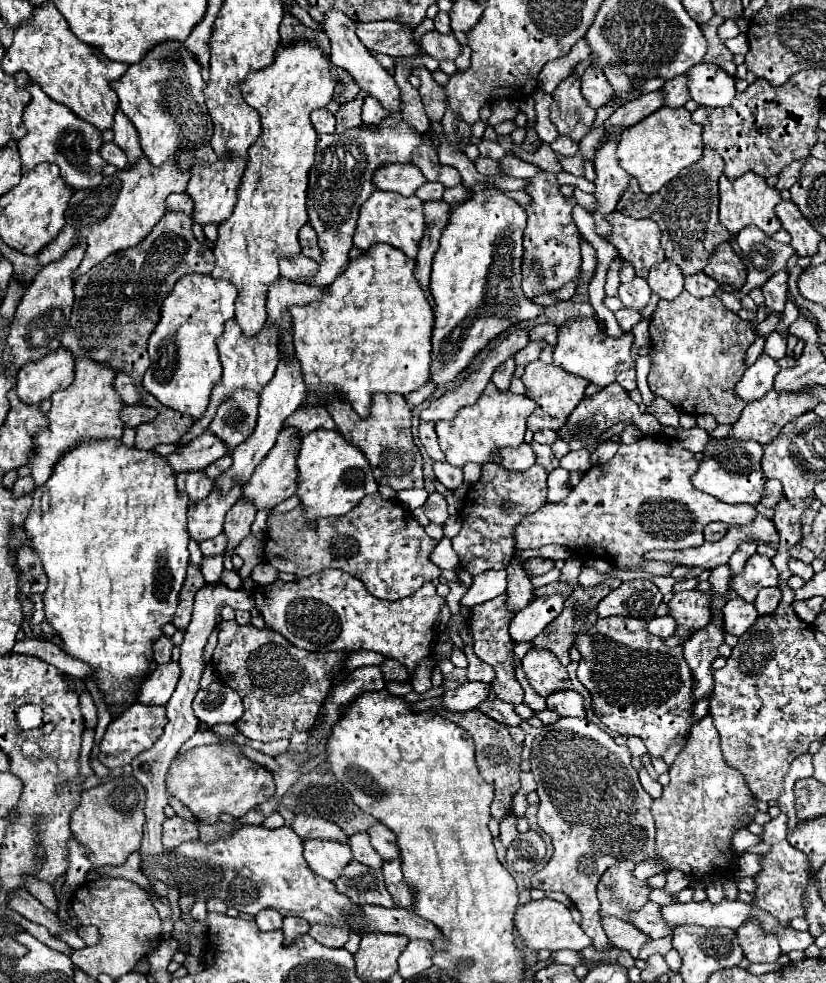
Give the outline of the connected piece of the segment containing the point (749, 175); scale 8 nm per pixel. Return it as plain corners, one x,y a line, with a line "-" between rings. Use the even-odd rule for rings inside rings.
746,172
744,176
740,176
736,180
720,176
720,222
728,228
730,234
738,234
744,226
750,226
750,224
758,226
768,236
778,232
782,226
774,214
774,206
780,200
782,200
780,192
776,188
770,188
766,184
766,178
762,178
754,172

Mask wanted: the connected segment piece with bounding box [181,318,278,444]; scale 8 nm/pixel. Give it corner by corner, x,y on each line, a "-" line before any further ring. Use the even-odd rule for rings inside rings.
228,320
224,324
224,334
218,338
218,350
220,350
220,362
224,366
222,378
218,382
218,388
214,388
212,398
210,398
210,406
208,406
203,417
194,423
181,438
181,444
186,444
202,434
209,426
211,420
216,414
216,408
220,406
220,402
230,396
234,390
238,388
248,388
254,392
262,392
262,388
272,380
276,366
278,366
278,328
276,326
268,326
264,324
264,328
254,334
254,336
244,336
240,326
236,324
236,320

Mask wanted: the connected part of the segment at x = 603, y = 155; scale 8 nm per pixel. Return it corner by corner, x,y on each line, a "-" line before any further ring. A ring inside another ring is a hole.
612,128
606,140
596,148
596,156
594,156
594,168
596,168
594,196
598,198
598,210
592,216
596,220
596,232
602,238
610,234
610,224
606,224
606,214
616,210
616,202
620,200
622,192
628,188
628,182
632,178
618,164
616,148
620,142
620,134
622,134
620,128

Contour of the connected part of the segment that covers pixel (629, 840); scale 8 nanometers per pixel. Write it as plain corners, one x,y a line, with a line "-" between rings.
560,718
556,724
544,726
548,734
540,740
540,748
532,750
532,774
538,784
538,826
552,838
554,854
550,862
532,876
532,888
564,892
582,914
582,930
592,938
592,946
600,952
608,952
608,938
600,926
600,904
596,898
596,886
606,868
620,860
632,860
634,864
654,860
654,818
650,814
652,798
640,786
638,772
630,764
628,746
618,746
610,734
600,730
586,718

